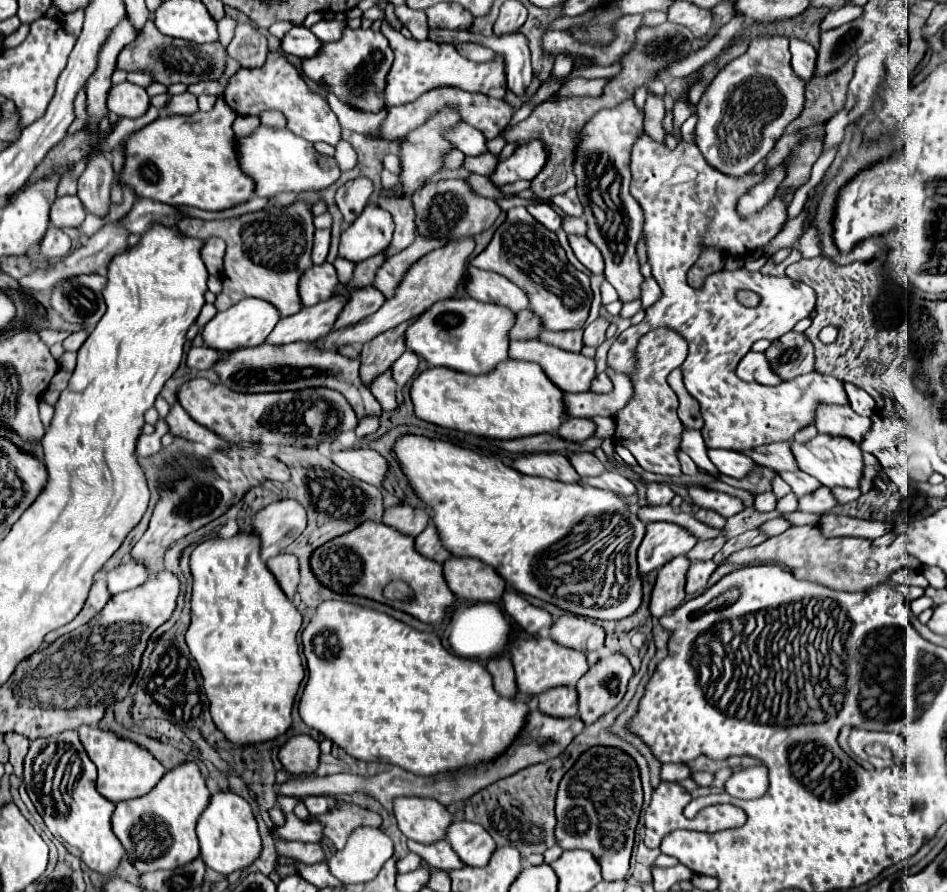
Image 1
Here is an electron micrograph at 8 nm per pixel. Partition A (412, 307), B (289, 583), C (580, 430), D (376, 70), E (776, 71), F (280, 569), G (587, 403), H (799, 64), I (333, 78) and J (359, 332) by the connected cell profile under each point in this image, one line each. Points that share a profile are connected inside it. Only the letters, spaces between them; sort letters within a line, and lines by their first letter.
A J
B F
C
D I
E
G
H

